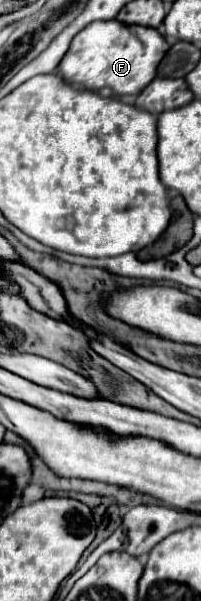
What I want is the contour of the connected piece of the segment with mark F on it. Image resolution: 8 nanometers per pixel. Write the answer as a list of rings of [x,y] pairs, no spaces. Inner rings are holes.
[[[116,19],[96,21],[72,39],[58,71],[68,83],[78,83],[88,91],[110,87],[118,95],[138,95],[156,77],[156,67],[168,49],[170,45],[156,29],[142,25],[122,25]]]

